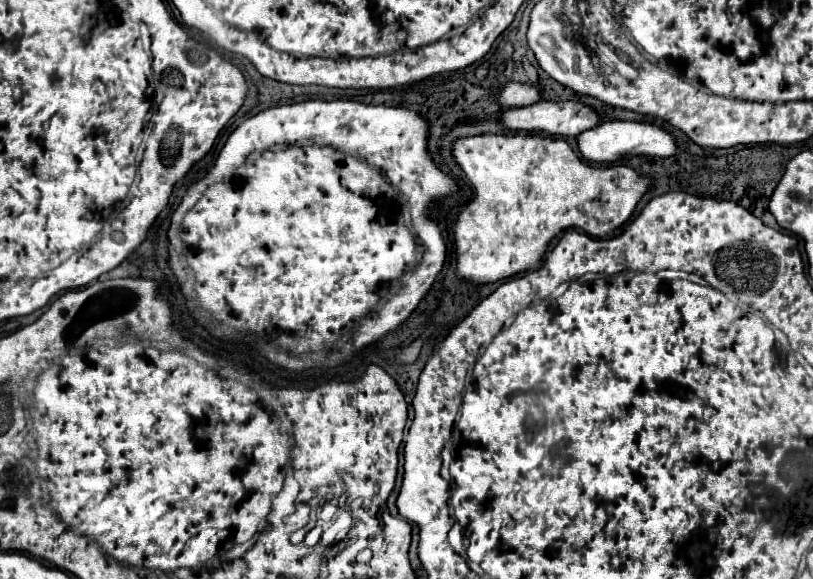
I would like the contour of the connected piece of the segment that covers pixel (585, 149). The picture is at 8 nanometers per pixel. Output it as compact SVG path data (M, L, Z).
M624 120L604 122L596 128L582 132L578 136L578 148L586 160L598 162L598 164L610 164L622 156L674 156L678 152L678 144L674 136L658 128L656 124L624 122Z

